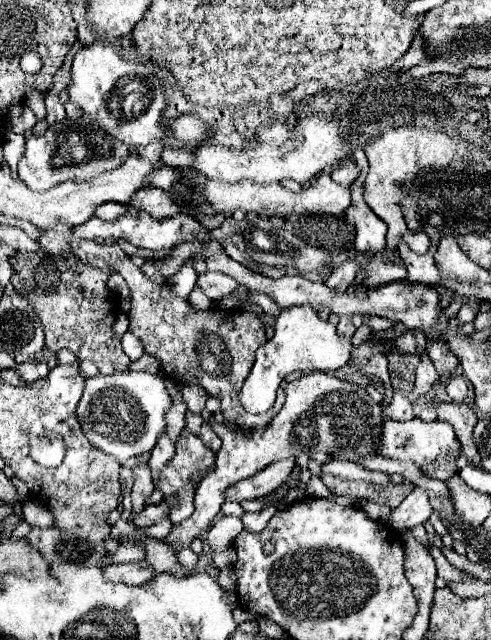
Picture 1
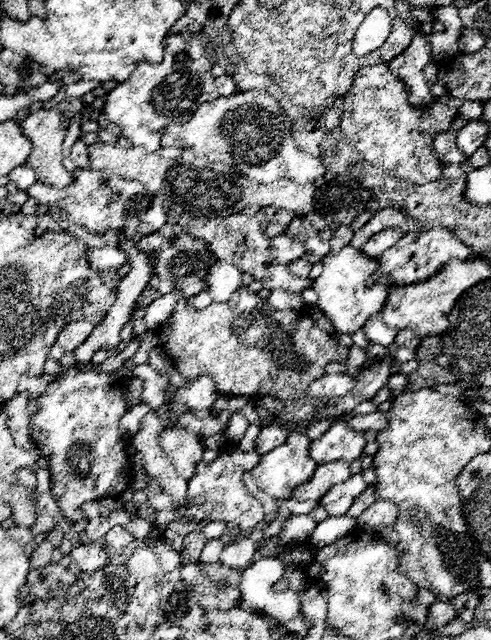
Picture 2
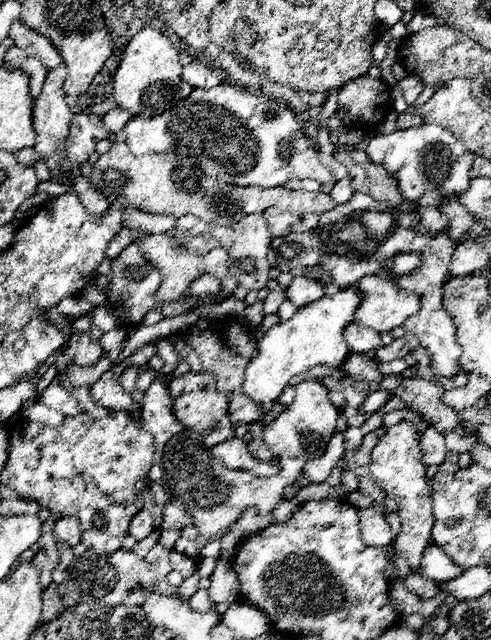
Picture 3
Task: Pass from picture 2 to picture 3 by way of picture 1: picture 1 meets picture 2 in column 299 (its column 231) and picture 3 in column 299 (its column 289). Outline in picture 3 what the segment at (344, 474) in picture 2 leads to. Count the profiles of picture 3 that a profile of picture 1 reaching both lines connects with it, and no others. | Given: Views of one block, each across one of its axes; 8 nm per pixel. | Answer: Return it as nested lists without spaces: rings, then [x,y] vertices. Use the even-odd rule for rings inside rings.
[[[152,382],[144,394],[142,402],[142,426],[154,438],[154,464],[148,478],[160,484],[166,494],[178,500],[186,512],[194,518],[194,526],[200,536],[212,538],[220,530],[230,528],[244,508],[254,506],[258,514],[268,514],[284,500],[284,488],[292,486],[304,472],[306,458],[284,458],[280,462],[278,474],[270,478],[248,474],[246,470],[228,470],[218,458],[212,456],[210,448],[204,446],[202,436],[194,430],[186,430],[172,412],[172,396],[164,382]]]

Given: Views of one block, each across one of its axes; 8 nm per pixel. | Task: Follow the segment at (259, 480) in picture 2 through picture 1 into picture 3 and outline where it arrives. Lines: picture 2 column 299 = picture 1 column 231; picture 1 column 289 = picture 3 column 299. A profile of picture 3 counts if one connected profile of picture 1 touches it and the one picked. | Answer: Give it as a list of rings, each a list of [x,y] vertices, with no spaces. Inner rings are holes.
[[[304,380],[296,384],[296,396],[294,402],[264,428],[264,444],[274,452],[274,456],[288,456],[288,458],[320,458],[334,434],[336,426],[336,406],[330,402],[326,386],[322,386],[316,380]]]

